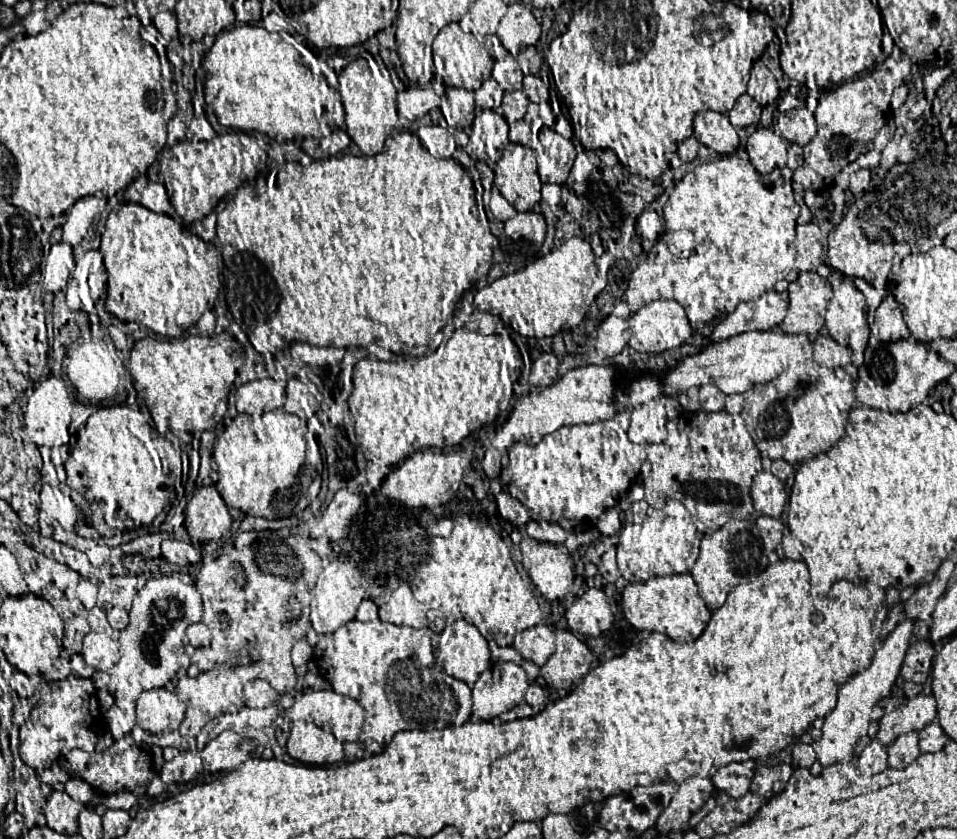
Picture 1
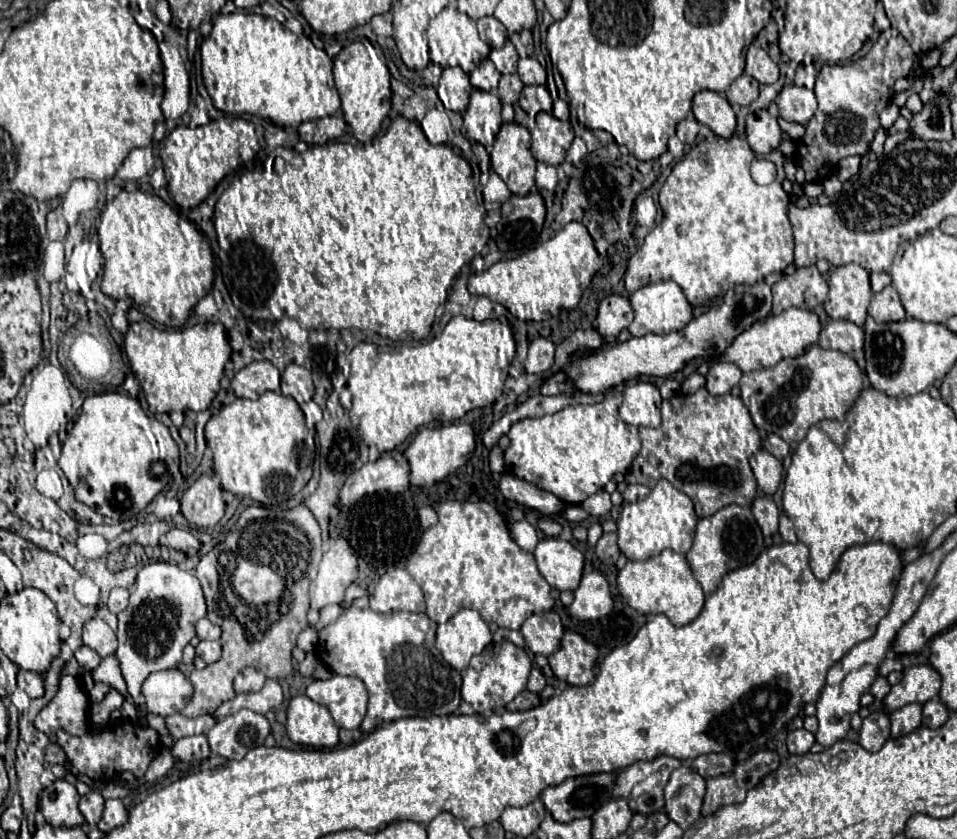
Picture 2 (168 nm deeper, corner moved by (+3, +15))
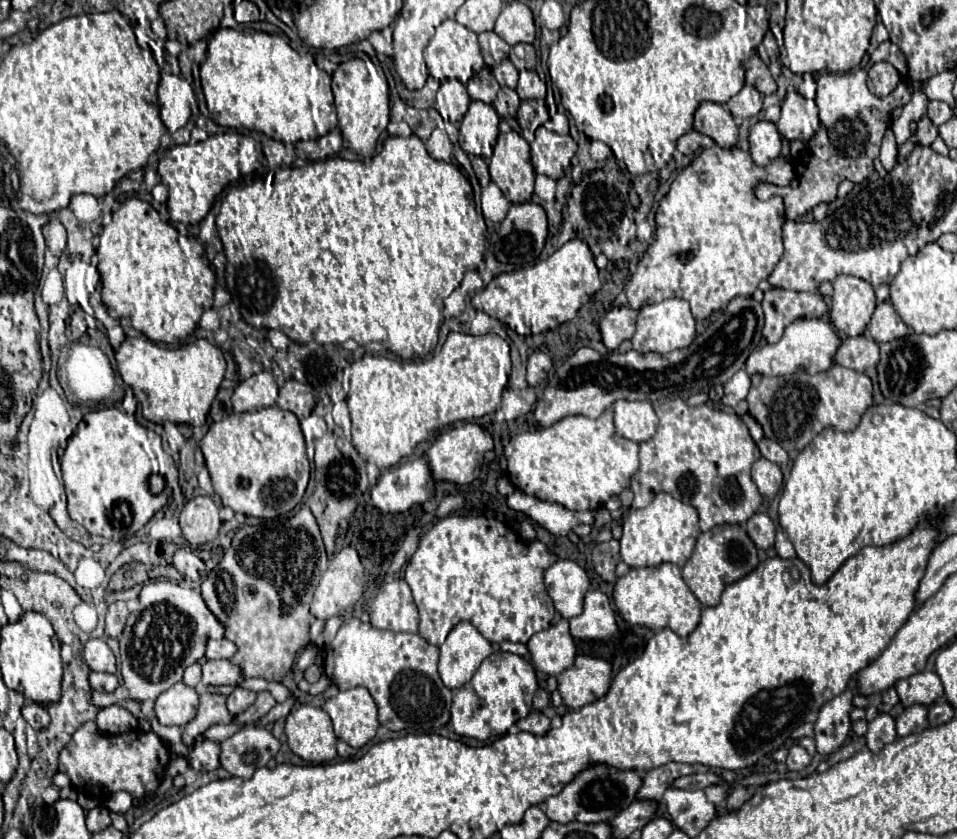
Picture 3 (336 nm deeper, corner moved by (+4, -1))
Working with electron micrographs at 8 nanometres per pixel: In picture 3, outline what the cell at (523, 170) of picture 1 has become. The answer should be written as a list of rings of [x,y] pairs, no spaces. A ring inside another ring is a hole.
[[[518,132],[500,134],[490,160],[490,178],[512,204],[524,204],[534,194],[530,146]]]

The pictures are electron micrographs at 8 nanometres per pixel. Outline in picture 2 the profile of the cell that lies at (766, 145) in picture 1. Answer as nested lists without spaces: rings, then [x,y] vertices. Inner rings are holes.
[[[757,110],[747,116],[747,140],[753,152],[769,154],[771,150],[779,148],[781,142],[781,128],[777,118],[773,118],[767,110]]]

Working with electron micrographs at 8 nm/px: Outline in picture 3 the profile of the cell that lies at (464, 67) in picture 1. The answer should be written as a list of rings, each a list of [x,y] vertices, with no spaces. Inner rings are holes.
[[[444,20],[436,28],[434,38],[430,40],[430,44],[424,50],[424,60],[428,64],[429,75],[438,82],[456,78],[462,84],[466,84],[474,74],[478,74],[484,68],[484,60],[482,60],[480,46],[478,46],[478,36],[472,30],[458,24],[456,20]]]

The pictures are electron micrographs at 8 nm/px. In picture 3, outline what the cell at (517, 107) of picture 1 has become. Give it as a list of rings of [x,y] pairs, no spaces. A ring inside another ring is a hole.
[[[504,86],[504,88],[500,88],[498,98],[492,102],[492,106],[496,108],[496,112],[502,118],[514,118],[516,112],[518,112],[518,106],[520,106],[520,98],[518,98],[516,90]]]

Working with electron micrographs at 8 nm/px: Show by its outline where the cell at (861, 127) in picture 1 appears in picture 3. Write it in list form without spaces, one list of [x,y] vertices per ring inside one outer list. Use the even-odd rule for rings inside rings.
[[[882,42],[874,54],[872,64],[876,62],[890,62],[900,72],[900,84],[894,88],[892,94],[878,98],[870,94],[866,86],[866,68],[846,74],[824,74],[818,78],[816,90],[816,106],[820,110],[820,128],[806,142],[806,170],[798,170],[798,188],[779,190],[770,182],[758,182],[754,188],[756,198],[768,200],[774,194],[782,197],[785,208],[785,217],[797,220],[811,211],[820,202],[832,202],[836,198],[836,188],[842,180],[852,180],[854,184],[864,182],[874,172],[874,158],[878,158],[880,142],[890,126],[892,118],[890,112],[896,106],[904,106],[910,100],[908,88],[908,64],[900,48],[892,42]]]

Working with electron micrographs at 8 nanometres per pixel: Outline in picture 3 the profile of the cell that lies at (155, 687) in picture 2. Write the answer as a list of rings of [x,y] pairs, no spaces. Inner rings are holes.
[[[176,682],[156,698],[154,712],[158,722],[164,726],[186,726],[196,716],[196,704],[196,690],[184,682]]]

